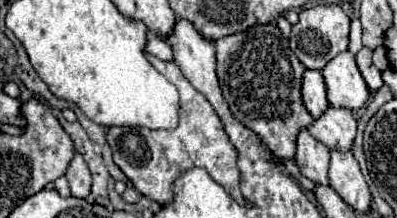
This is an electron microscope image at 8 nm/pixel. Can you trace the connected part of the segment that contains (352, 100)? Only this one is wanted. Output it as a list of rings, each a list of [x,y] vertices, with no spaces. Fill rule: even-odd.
[[[344,51],[336,55],[322,71],[328,91],[328,101],[332,107],[344,107],[350,111],[358,111],[366,105],[370,97],[370,89],[356,67],[354,55]]]

